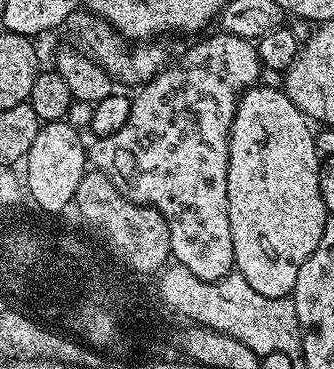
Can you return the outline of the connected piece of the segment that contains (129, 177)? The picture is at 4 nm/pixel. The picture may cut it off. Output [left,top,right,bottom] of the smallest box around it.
[90,32,260,282]

